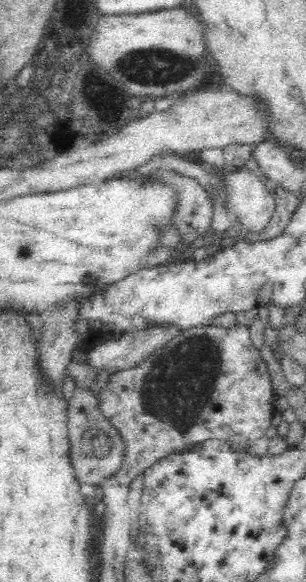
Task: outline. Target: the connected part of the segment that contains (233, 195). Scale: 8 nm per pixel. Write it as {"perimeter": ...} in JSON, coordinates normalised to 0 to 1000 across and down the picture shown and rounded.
{"perimeter":[[[804,289],[735,292],[745,359],[765,381],[797,400],[853,402],[902,361],[895,332]]]}

